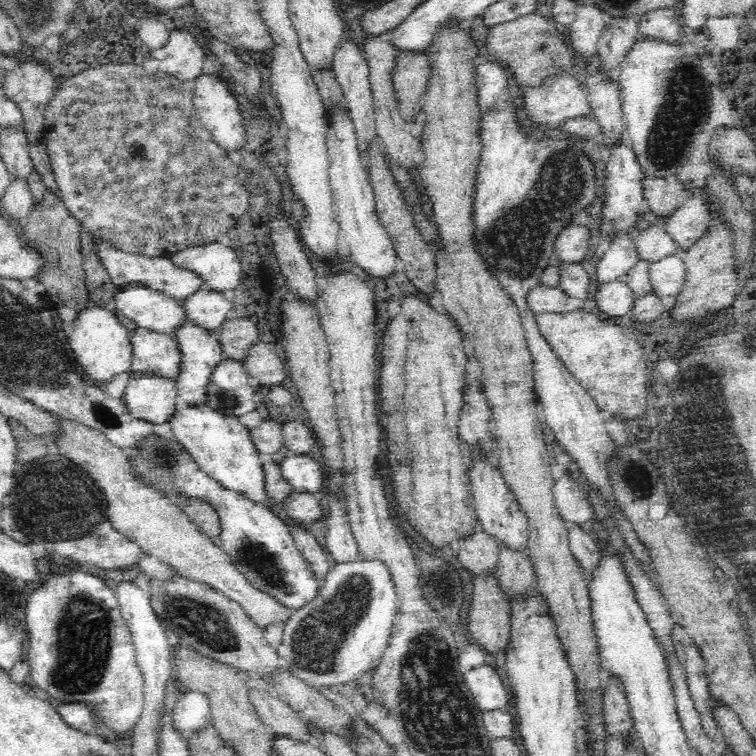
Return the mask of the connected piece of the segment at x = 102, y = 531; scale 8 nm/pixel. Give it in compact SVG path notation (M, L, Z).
M62 453L46 454L30 462L17 462L12 492L5 496L2 506L11 510L19 530L30 540L42 544L50 555L58 554L82 566L91 565L106 570L130 569L147 556L138 543L130 541L112 525L106 494L96 481L86 473L84 467L78 467Z

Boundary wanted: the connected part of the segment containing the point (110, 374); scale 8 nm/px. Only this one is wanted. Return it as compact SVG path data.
M91 304L84 307L73 320L73 332L70 334L68 348L75 362L96 384L105 386L116 374L128 372L133 356L132 332L120 325L116 310L109 310L104 305Z

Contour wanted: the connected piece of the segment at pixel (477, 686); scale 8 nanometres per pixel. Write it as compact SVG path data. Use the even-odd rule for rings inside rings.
M482 666L464 673L465 683L473 691L476 705L482 712L508 710L508 690L502 676L493 666Z

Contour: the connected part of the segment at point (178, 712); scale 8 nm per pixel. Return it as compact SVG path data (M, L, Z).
M196 689L181 694L174 710L174 723L178 729L189 734L211 719L211 705L208 695Z

